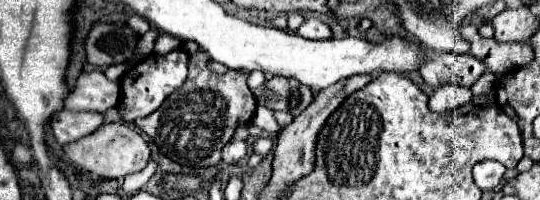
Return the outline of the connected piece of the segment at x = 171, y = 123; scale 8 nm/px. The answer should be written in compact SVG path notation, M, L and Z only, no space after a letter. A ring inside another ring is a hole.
M198 50L190 58L190 74L180 90L174 90L160 110L134 124L146 132L164 156L178 164L192 168L216 166L222 160L222 148L232 140L236 126L246 124L256 110L256 100L246 84L248 72L228 70L226 74L216 74L206 66L206 52Z

